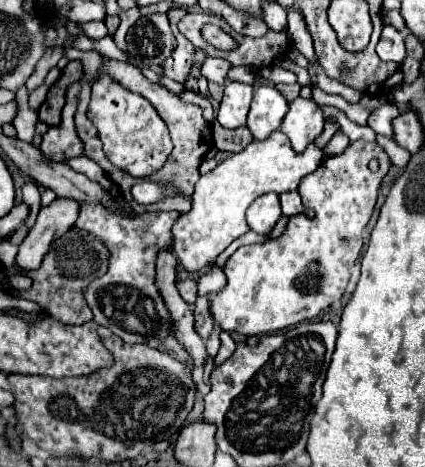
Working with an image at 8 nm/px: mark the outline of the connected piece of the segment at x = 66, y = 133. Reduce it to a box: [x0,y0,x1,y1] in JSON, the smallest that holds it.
[39,83,83,163]

